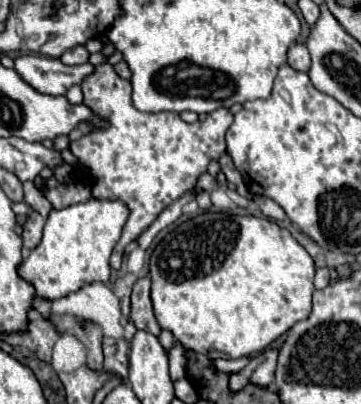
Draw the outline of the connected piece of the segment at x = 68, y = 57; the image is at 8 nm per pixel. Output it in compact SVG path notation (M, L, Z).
M76 46L76 48L70 48L62 54L60 58L64 64L84 64L88 62L88 50L84 46Z

